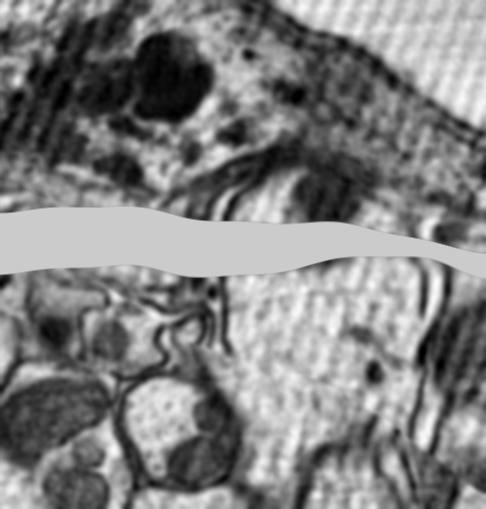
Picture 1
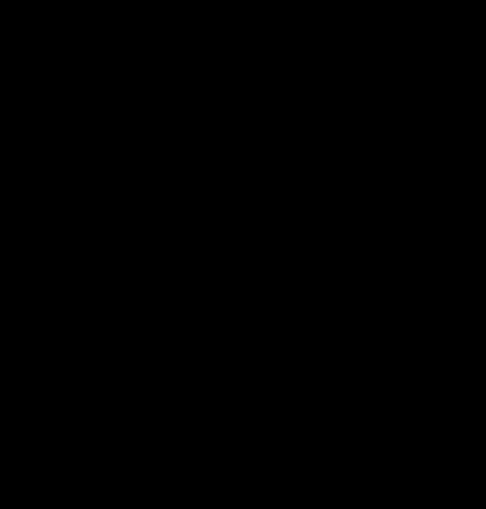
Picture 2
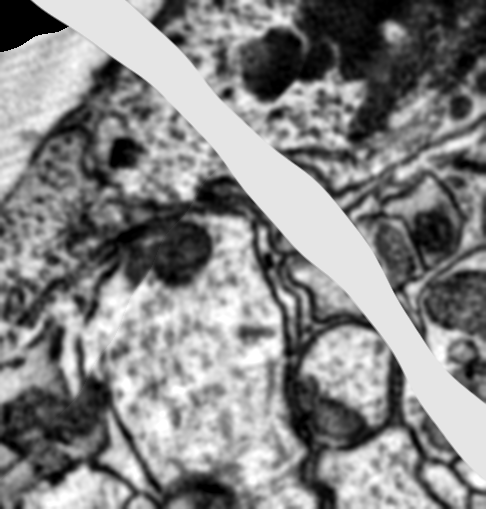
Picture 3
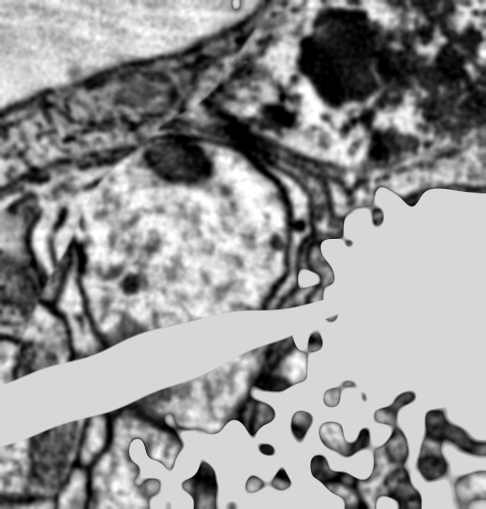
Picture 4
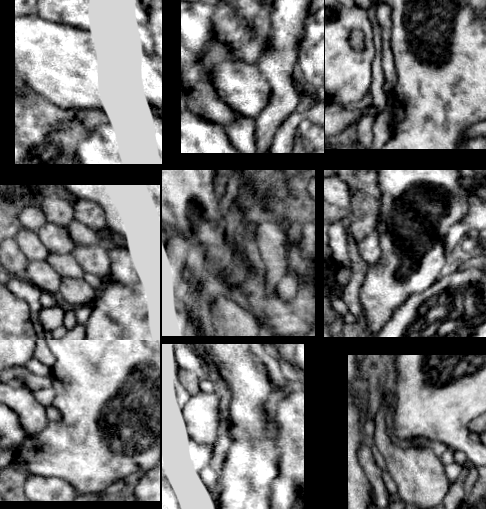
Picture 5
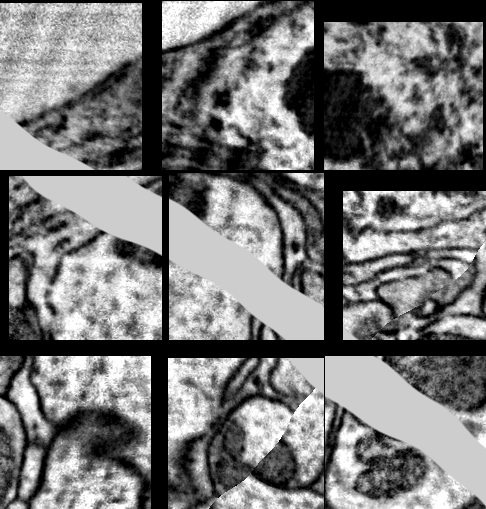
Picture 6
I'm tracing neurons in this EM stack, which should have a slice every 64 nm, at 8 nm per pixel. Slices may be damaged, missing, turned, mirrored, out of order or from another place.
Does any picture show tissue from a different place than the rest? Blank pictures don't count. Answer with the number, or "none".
5

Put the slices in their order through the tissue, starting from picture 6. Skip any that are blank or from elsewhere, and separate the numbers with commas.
6, 4, 1, 3

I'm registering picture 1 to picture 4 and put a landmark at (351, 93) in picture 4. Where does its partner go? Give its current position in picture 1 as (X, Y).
(161, 114)

